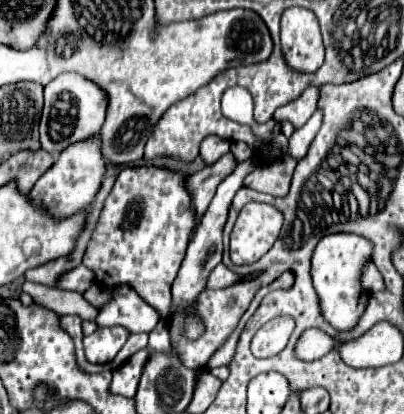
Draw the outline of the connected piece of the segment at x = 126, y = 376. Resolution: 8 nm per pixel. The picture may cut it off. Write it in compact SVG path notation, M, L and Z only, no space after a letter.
M140 350L140 354L134 354L128 362L124 362L124 366L114 370L114 378L112 378L112 392L114 394L134 398L146 358L148 358L148 350Z

